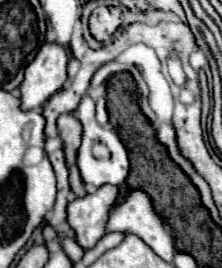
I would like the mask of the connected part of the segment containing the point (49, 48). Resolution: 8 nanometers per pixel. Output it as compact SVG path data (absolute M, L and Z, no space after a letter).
M44 43L34 61L24 71L22 109L30 111L42 107L42 103L62 89L68 77L68 51L58 43Z

